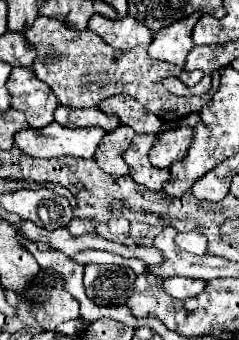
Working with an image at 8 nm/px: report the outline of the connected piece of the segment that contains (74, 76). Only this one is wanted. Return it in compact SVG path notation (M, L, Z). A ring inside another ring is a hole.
M40 16L32 24L32 30L28 30L28 34L24 36L38 54L36 62L32 64L34 74L38 76L38 80L46 82L52 88L54 96L62 106L92 108L98 106L104 98L110 98L114 94L128 94L130 98L138 100L144 108L154 112L160 120L176 122L190 112L200 112L218 90L210 88L210 92L206 92L204 96L192 96L192 98L174 96L162 86L162 80L164 76L178 76L180 74L178 66L150 58L146 48L142 46L128 52L116 50L114 54L112 46L100 42L100 38L96 38L96 34L92 34L90 30L76 32L54 18Z

